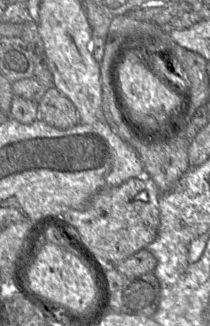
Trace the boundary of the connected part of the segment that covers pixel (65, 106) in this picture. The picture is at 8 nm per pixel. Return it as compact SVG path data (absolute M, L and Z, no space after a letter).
M55 86L47 89L38 103L38 119L58 129L68 129L79 124L74 104Z

